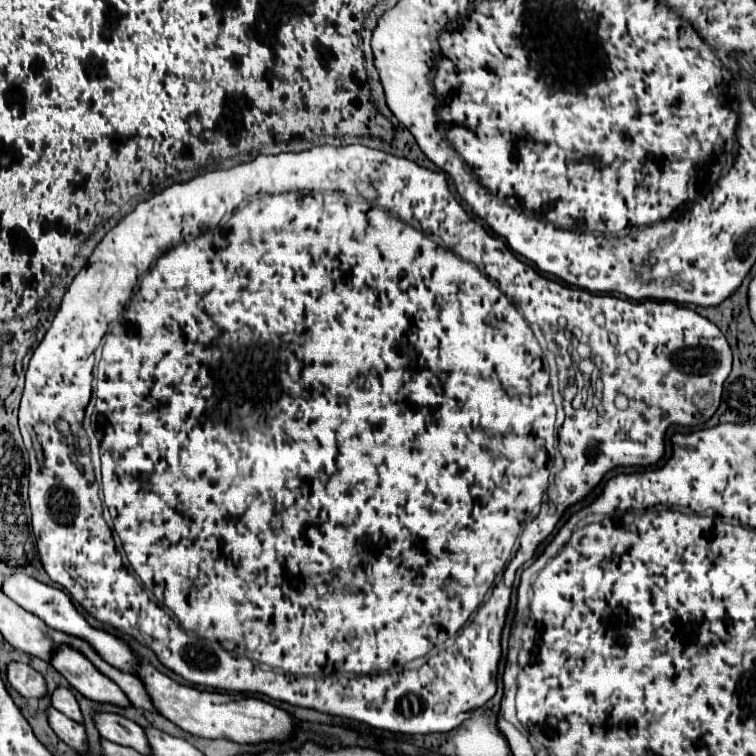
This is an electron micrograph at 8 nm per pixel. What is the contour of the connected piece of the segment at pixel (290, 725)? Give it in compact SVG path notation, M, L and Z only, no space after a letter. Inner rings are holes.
M150 663L136 665L136 675L144 683L144 689L156 705L156 711L170 719L180 729L206 737L206 739L228 739L234 743L260 743L260 741L284 741L294 729L294 717L286 711L266 703L262 699L240 695L240 693L220 693L220 691L200 691L196 687L180 685L156 671Z

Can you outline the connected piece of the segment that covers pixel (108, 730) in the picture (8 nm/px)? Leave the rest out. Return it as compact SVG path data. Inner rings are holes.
M94 713L94 725L98 733L124 747L132 747L142 755L150 755L150 747L144 735L144 729L134 721L118 715L118 713Z

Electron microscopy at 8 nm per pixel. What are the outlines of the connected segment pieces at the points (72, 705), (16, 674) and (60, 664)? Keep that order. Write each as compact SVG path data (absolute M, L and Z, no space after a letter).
M58 687L58 689L52 693L50 699L52 699L52 705L54 705L58 711L62 711L66 717L70 717L70 719L74 719L74 721L78 721L78 723L82 721L78 703L76 703L76 699L74 699L74 695L72 695L70 689Z
M10 661L6 665L6 677L22 697L42 697L46 693L44 677L26 663Z
M60 645L52 651L50 665L60 671L66 681L80 691L84 697L100 701L100 703L114 703L114 705L128 705L128 697L108 681L80 651Z

